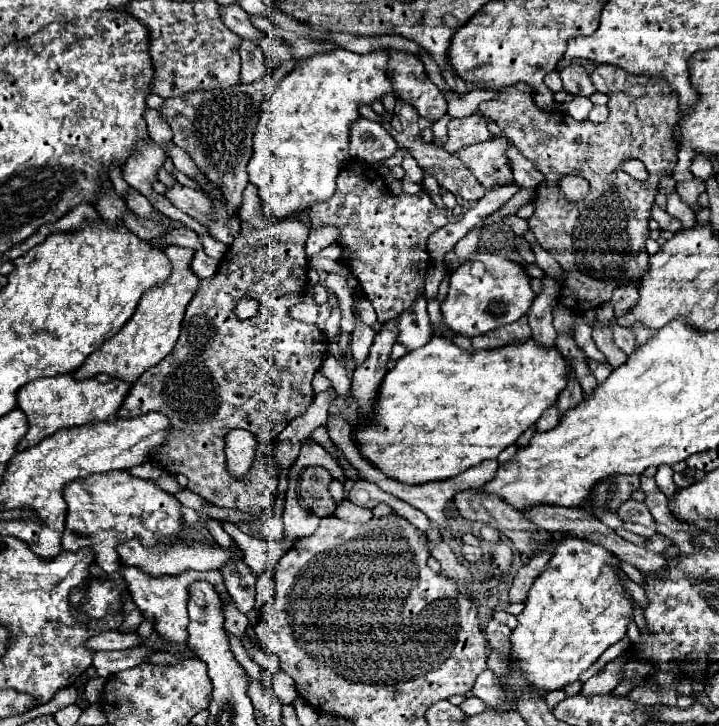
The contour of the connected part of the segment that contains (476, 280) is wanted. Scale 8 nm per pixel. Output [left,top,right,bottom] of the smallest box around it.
[434,252,536,336]

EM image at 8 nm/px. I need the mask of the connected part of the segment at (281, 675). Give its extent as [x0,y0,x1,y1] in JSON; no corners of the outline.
[264,670,298,704]

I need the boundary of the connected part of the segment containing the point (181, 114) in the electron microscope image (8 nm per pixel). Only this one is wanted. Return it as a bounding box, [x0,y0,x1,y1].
[160,66,282,216]

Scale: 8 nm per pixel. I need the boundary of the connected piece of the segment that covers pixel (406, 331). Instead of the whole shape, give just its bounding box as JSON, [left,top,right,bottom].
[396,296,434,352]

